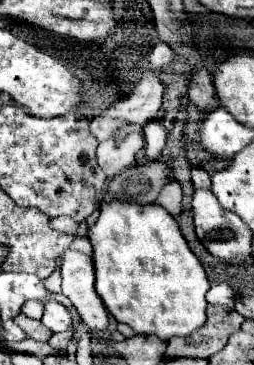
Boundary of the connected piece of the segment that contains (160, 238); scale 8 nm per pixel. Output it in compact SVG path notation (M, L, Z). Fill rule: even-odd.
M104 203L100 205L98 221L88 229L88 237L94 247L92 259L96 267L96 293L118 323L130 325L136 335L156 335L164 343L172 337L188 337L204 325L208 307L206 293L210 283L204 267L190 251L186 239L178 229L178 223L168 215L168 211L156 203Z

